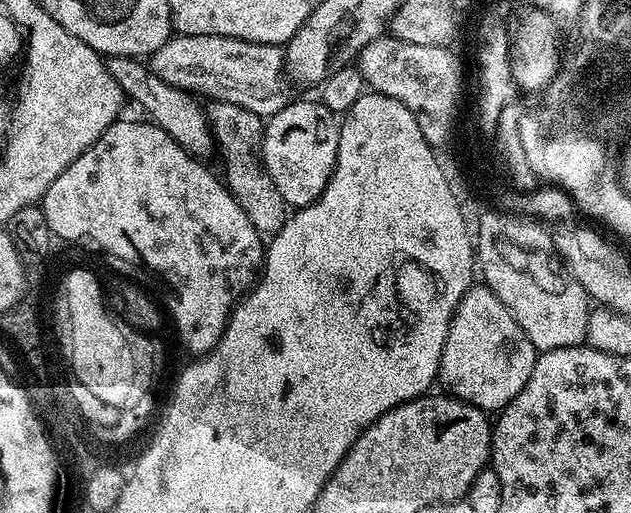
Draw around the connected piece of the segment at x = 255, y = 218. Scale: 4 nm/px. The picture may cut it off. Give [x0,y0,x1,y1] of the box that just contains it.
[206,101,289,235]

